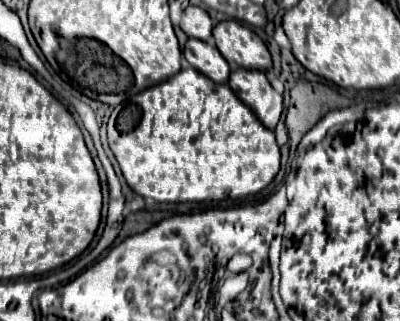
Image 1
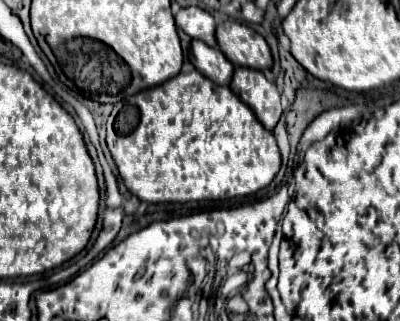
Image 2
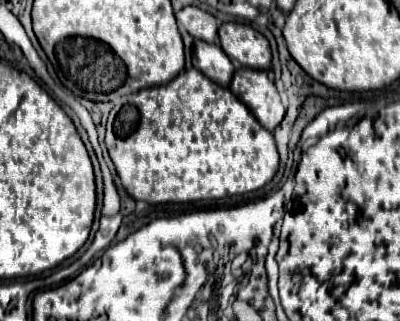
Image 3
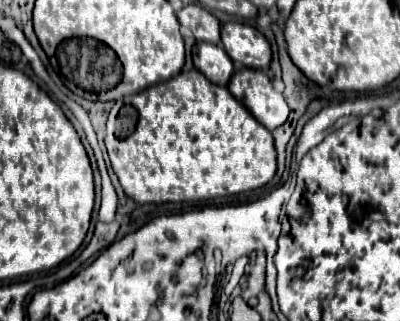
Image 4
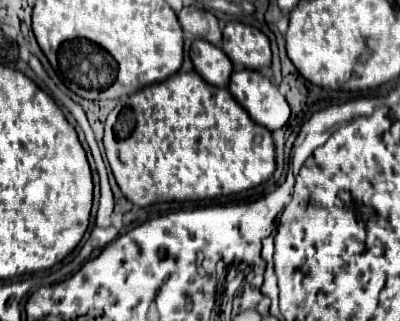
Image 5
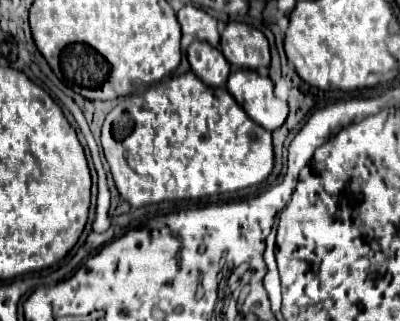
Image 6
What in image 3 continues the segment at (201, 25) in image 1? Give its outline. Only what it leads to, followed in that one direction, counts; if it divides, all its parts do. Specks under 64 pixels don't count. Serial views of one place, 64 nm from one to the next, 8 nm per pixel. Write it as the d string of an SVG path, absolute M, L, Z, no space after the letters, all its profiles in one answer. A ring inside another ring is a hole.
M186 6L180 12L176 12L178 24L182 24L190 36L204 40L204 42L216 42L218 40L218 24L212 14L198 6Z

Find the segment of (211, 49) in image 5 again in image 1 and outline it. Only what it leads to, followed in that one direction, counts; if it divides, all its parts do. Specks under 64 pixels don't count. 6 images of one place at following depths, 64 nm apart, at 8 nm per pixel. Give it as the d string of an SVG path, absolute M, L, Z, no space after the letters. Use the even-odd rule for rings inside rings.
M190 38L184 48L184 58L190 62L192 68L202 72L204 76L214 80L216 84L228 82L230 66L224 60L224 56L220 56L220 52L216 52L216 46L196 40L196 38Z

